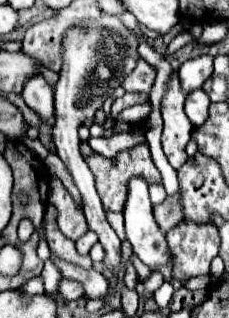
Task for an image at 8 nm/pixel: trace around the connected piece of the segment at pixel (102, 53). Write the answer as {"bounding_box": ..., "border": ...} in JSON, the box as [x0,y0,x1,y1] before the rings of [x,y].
{"bounding_box":[54,18,142,294],"border":[[[104,18],[98,20],[86,20],[80,26],[68,28],[66,34],[62,36],[62,70],[58,72],[58,82],[54,88],[54,100],[56,100],[56,122],[54,122],[54,144],[58,150],[58,156],[62,162],[68,166],[80,194],[82,194],[82,204],[84,204],[84,216],[88,222],[88,228],[96,232],[98,242],[104,246],[106,256],[102,260],[104,270],[102,276],[108,280],[110,294],[116,292],[118,284],[118,270],[120,270],[120,238],[116,236],[114,228],[106,220],[106,212],[102,208],[102,202],[96,194],[94,188],[94,176],[88,164],[84,162],[80,154],[80,138],[78,138],[78,128],[94,116],[98,108],[106,102],[108,96],[120,86],[126,74],[130,74],[136,68],[136,60],[142,56],[138,54],[138,44],[140,38],[126,28],[122,32],[120,26],[110,26]]]}

